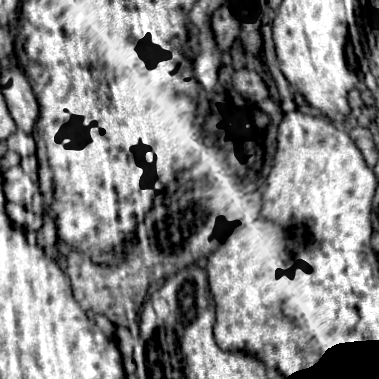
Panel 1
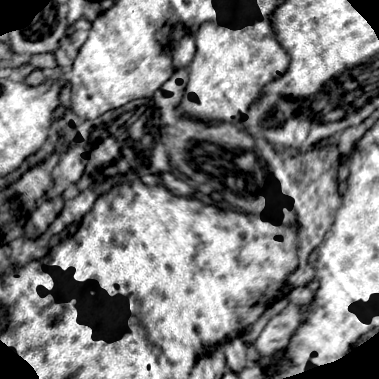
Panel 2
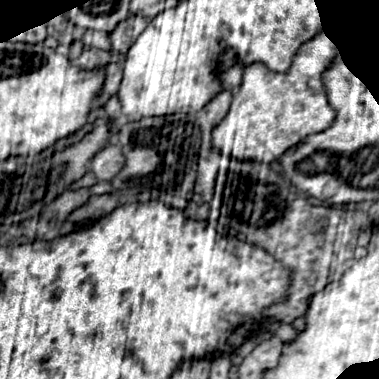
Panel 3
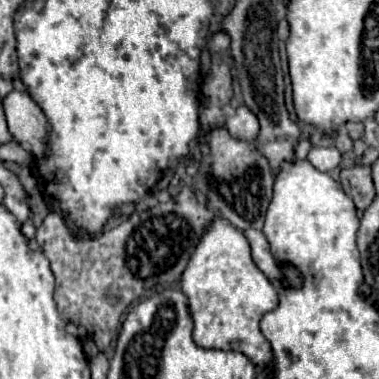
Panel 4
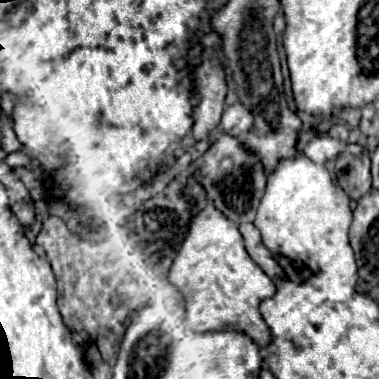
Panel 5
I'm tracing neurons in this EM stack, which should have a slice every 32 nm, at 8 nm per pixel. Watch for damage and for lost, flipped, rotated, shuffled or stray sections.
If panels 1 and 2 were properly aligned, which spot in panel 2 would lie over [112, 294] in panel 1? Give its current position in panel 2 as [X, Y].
[318, 184]

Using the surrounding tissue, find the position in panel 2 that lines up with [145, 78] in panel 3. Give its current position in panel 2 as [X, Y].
[95, 80]

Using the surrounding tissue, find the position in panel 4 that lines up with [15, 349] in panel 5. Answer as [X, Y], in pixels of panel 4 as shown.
[10, 344]

